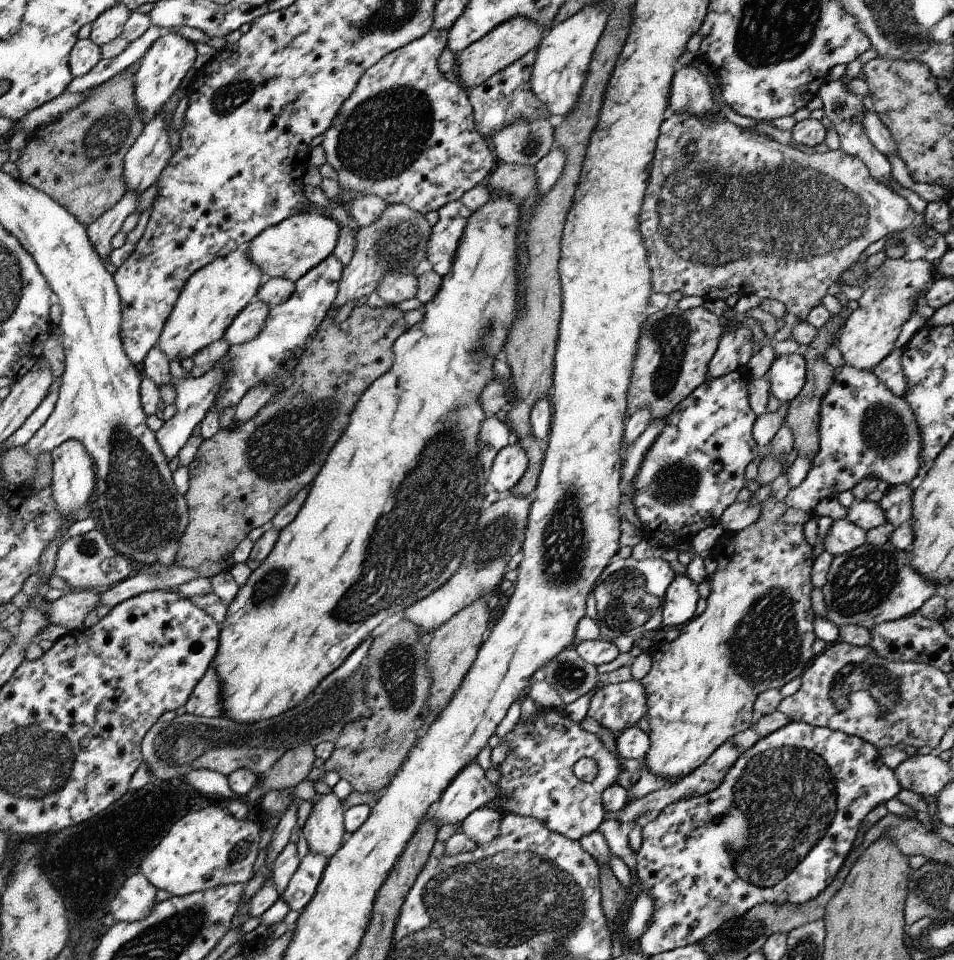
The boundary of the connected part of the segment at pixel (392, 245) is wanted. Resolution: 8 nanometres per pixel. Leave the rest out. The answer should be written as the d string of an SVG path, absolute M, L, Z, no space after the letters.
M394 202L387 205L386 210L374 224L362 227L357 232L353 257L344 268L344 276L341 278L337 298L332 306L337 309L337 313L348 300L352 302L354 299L365 299L375 292L388 274L398 274L400 279L414 273L418 263L426 259L425 250L431 233L430 224L426 220L412 220L408 214L410 214L408 206Z

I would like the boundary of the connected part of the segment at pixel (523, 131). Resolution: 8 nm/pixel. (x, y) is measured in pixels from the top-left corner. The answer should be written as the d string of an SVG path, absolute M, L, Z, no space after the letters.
M553 120L522 121L497 132L490 142L497 160L534 167L554 146Z

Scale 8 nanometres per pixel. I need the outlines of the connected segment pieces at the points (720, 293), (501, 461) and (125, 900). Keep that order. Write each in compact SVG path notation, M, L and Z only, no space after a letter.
M716 112L707 113L702 117L688 113L673 114L671 118L663 121L659 131L656 150L649 170L649 181L639 214L639 231L647 250L653 292L670 294L678 291L684 298L700 296L705 301L725 301L733 294L739 294L741 297L747 294L757 294L762 299L780 301L786 307L786 315L794 314L798 322L806 321L809 312L820 305L827 295L826 290L832 284L839 283L845 271L862 261L863 253L874 241L898 230L912 230L918 227L923 233L928 230L924 223L923 213L916 213L904 197L895 193L890 187L884 186L884 183L877 181L860 158L842 149L828 149L824 153L815 151L814 154L808 154L789 144L777 143L769 136L759 135L752 130L744 130Z
M516 440L498 451L488 472L489 488L506 495L518 484L528 468L529 458Z
M141 872L128 877L112 901L111 913L117 921L144 920L153 913L156 902L157 887Z

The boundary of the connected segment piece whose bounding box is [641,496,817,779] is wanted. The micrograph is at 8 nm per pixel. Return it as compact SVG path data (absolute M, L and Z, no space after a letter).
M774 496L768 497L762 503L761 513L758 520L751 524L743 531L734 533L732 540L726 540L722 546L717 547L712 551L712 556L715 556L718 562L717 572L714 575L708 576L706 581L711 584L710 594L707 596L707 607L698 617L691 618L683 625L678 638L672 642L658 642L652 648L656 648L652 652L651 670L641 680L642 686L645 686L647 696L647 720L650 725L649 739L650 748L644 758L645 766L648 772L653 775L660 775L663 779L681 779L693 773L703 762L712 756L712 753L726 743L735 734L751 728L755 720L753 710L754 703L760 693L770 689L780 689L784 684L788 684L794 680L796 676L801 676L810 662L816 657L813 652L813 642L816 640L816 635L813 627L814 612L811 605L811 592L813 589L810 581L810 572L812 570L812 562L816 556L813 548L806 542L803 530L803 524L785 524L778 523L787 506L783 501L778 500Z

